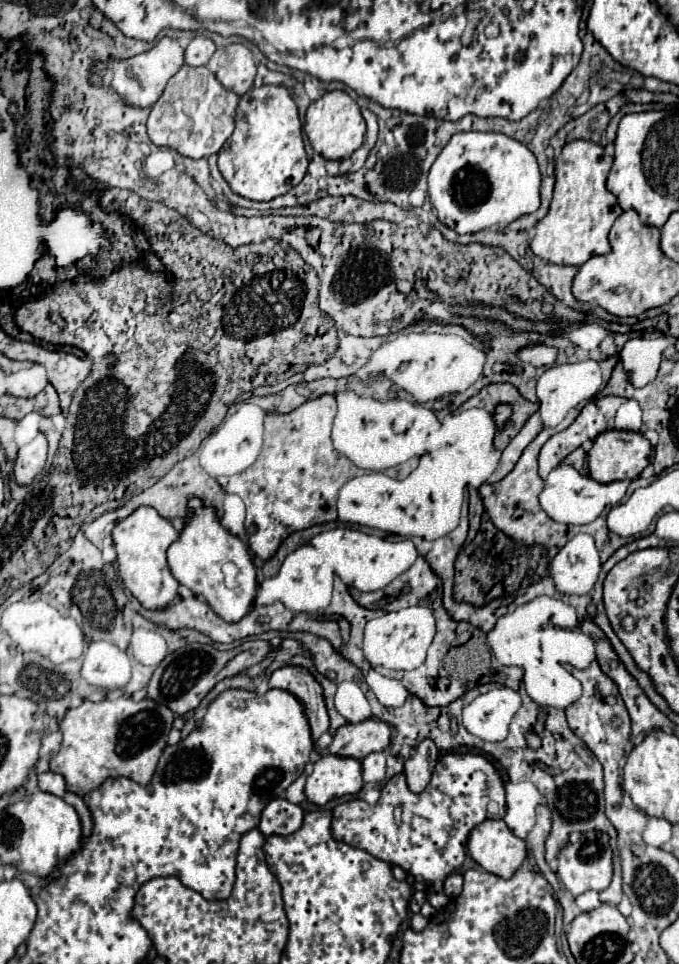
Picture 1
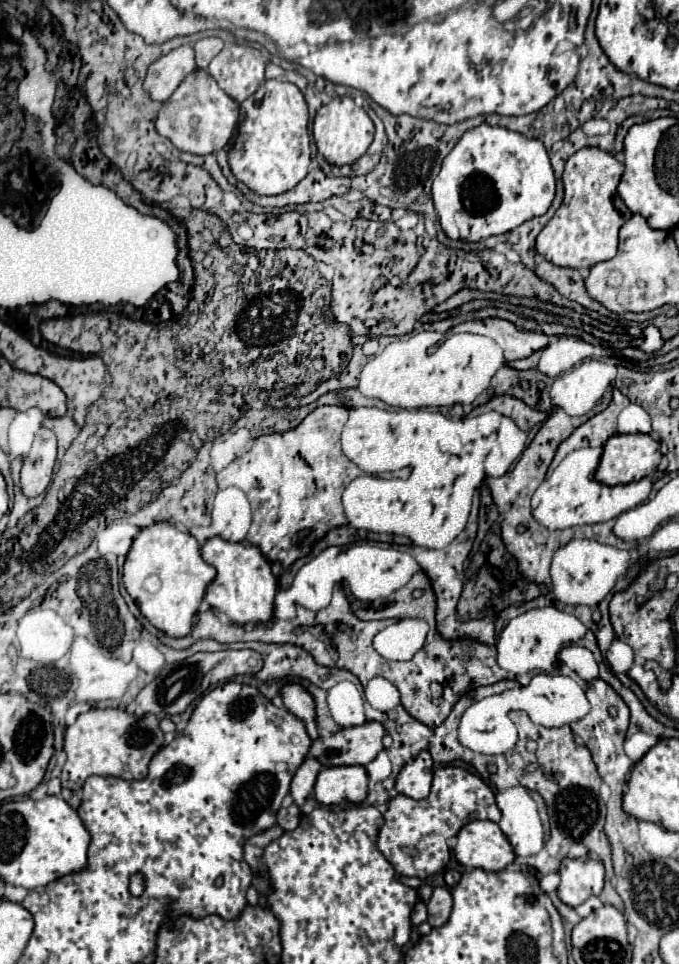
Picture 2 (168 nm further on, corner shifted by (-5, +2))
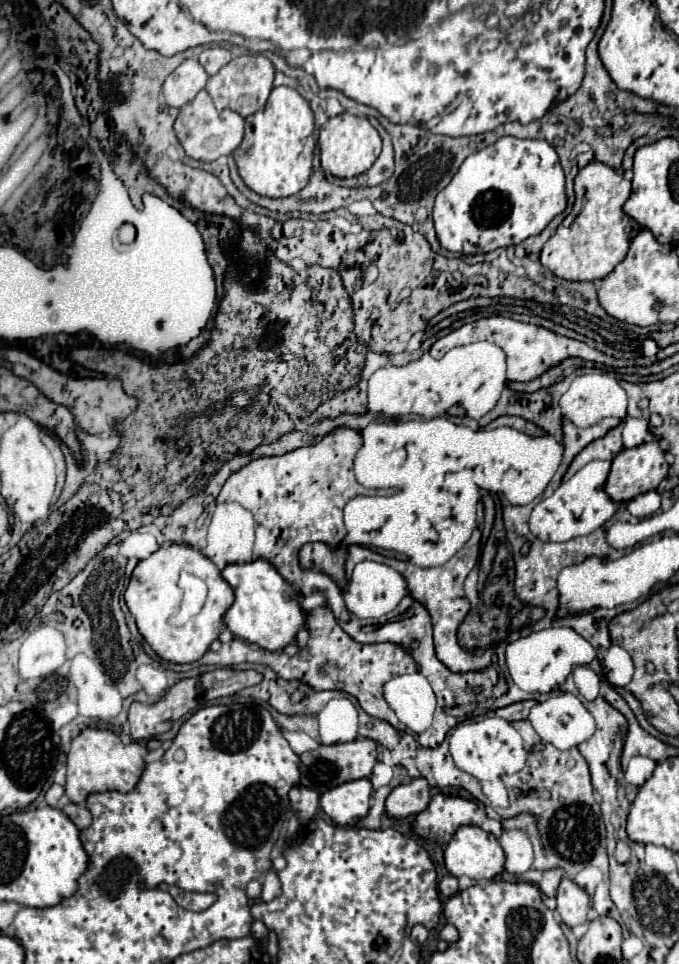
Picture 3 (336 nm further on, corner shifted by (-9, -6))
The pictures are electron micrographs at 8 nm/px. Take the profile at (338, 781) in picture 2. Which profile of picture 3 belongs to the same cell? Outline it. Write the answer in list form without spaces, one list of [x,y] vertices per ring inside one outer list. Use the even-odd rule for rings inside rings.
[[[356,779],[354,783],[342,783],[320,797],[322,811],[338,825],[352,825],[366,817],[370,809],[372,783],[368,779]]]

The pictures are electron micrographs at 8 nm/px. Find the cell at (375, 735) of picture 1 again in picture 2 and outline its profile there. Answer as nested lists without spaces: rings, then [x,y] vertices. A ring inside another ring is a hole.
[[[368,721],[360,727],[340,729],[330,737],[318,737],[310,747],[310,757],[316,757],[322,767],[334,765],[368,765],[382,749],[386,729],[382,723]]]

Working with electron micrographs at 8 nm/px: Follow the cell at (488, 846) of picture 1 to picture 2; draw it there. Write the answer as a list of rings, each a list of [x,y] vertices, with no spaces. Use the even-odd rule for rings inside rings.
[[[470,821],[464,825],[456,835],[454,855],[462,865],[484,871],[502,871],[516,859],[506,835],[494,821]]]

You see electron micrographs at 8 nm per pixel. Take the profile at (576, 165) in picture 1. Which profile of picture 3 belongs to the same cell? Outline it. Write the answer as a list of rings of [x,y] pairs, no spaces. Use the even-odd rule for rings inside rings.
[[[604,163],[586,165],[574,181],[576,201],[572,213],[562,221],[556,233],[546,241],[540,261],[556,277],[566,281],[604,279],[626,257],[628,247],[638,235],[638,223],[628,217],[622,207],[632,193],[630,181]]]

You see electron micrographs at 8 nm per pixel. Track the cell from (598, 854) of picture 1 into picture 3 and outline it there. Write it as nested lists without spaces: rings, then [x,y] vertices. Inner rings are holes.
[[[562,879],[556,895],[556,911],[560,913],[560,919],[570,929],[576,925],[582,925],[588,921],[588,909],[590,909],[590,897],[584,889],[580,889],[574,881]]]

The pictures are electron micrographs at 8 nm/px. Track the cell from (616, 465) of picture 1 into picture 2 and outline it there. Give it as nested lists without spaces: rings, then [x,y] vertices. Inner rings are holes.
[[[628,433],[628,435],[612,435],[604,443],[604,453],[600,459],[600,465],[596,469],[596,479],[604,485],[624,485],[638,481],[642,477],[648,477],[660,463],[660,443],[654,441],[646,433]]]

